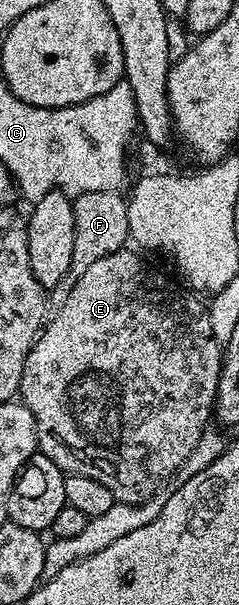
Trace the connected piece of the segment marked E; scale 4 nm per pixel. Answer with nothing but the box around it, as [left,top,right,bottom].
[18,246,223,504]

